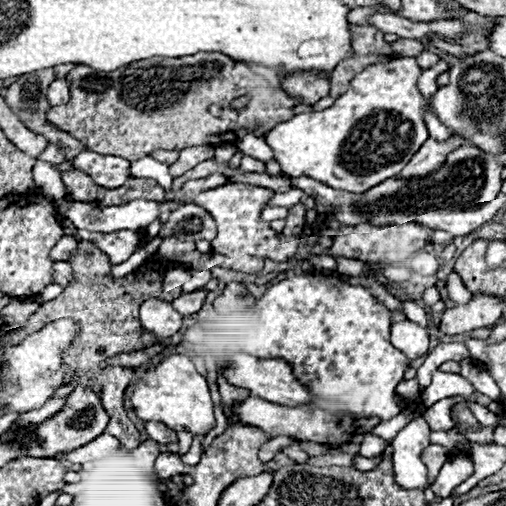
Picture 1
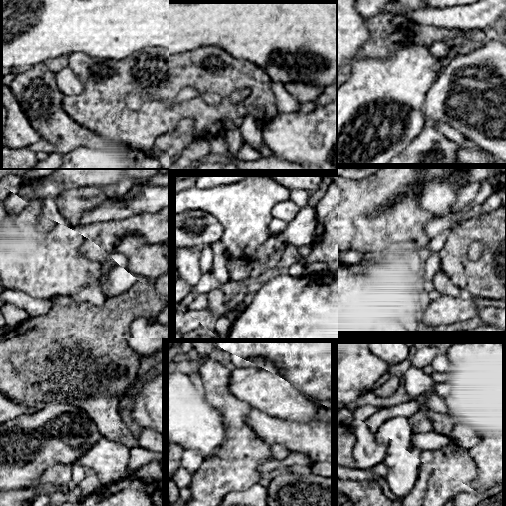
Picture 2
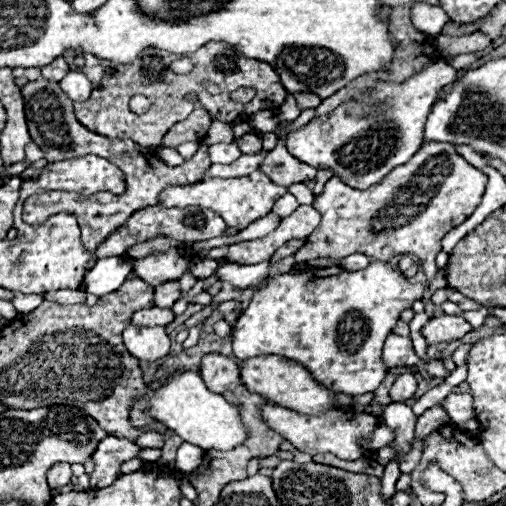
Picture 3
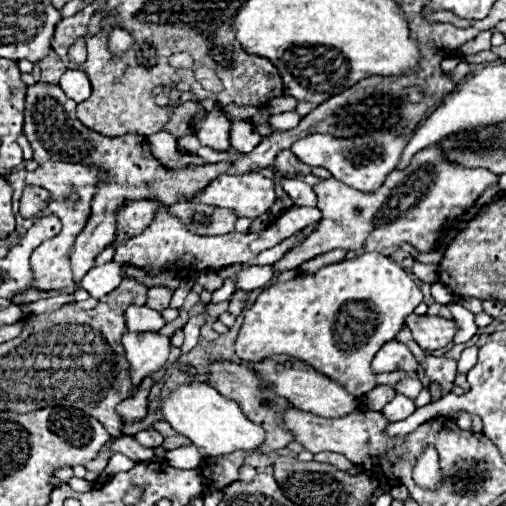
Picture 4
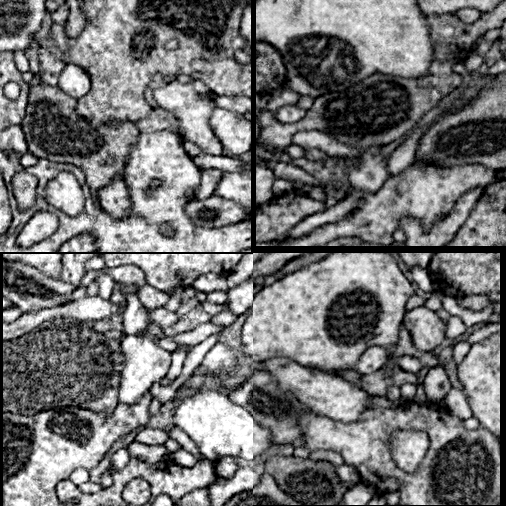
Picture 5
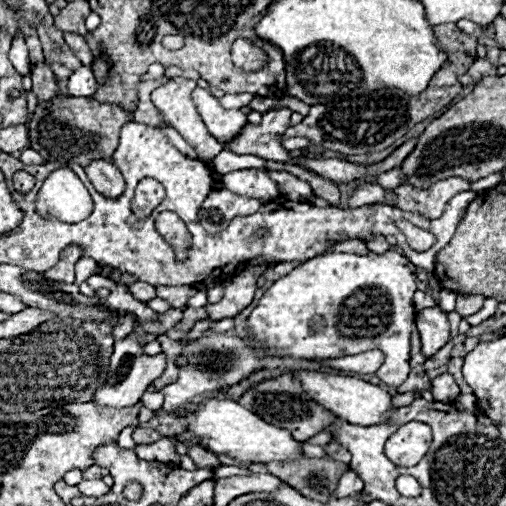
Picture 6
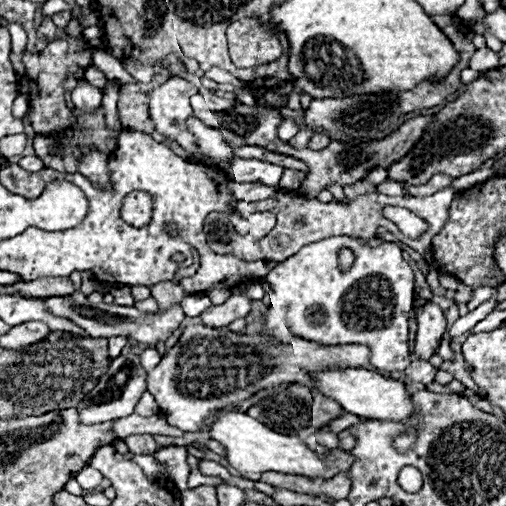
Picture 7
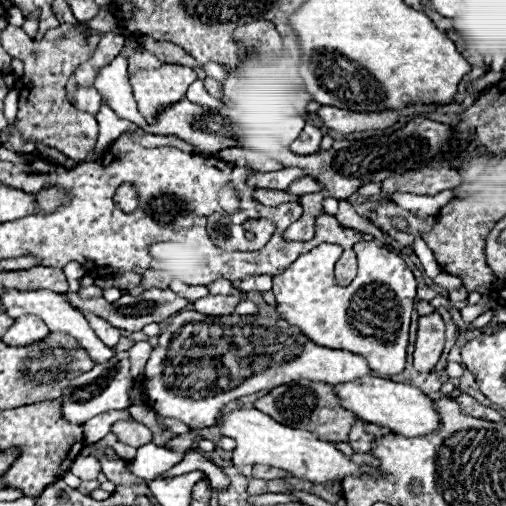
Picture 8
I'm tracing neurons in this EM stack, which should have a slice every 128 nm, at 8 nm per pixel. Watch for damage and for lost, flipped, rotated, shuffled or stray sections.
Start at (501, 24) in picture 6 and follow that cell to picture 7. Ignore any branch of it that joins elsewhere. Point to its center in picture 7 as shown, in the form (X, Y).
(491, 3)

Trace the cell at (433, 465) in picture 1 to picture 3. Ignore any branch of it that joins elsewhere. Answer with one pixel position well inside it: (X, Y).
(317, 494)

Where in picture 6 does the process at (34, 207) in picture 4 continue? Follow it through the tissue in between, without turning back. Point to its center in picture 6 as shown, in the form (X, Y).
(24, 182)

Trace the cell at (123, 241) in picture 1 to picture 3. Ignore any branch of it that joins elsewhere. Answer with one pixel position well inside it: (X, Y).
(156, 269)

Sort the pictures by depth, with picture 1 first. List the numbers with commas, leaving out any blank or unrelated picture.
1, 2, 3, 4, 5, 6, 7, 8

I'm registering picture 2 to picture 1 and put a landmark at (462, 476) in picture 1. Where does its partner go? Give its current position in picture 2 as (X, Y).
(456, 489)

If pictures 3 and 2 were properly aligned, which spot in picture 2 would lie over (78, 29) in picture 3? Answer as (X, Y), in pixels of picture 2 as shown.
(73, 23)

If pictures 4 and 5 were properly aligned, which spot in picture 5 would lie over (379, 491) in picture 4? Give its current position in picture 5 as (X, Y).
(373, 490)

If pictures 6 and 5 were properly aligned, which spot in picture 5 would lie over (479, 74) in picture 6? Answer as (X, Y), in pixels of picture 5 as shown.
(481, 67)

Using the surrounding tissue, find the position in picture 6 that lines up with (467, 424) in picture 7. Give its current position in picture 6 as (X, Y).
(469, 432)

